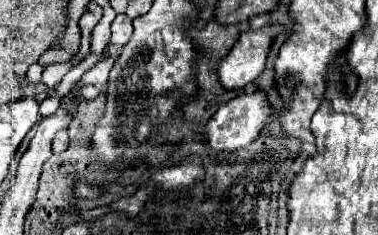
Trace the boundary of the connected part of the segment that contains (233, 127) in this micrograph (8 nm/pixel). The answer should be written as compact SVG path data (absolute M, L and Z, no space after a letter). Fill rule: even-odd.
M255 89L251 93L241 93L233 97L229 103L221 105L219 111L213 115L213 119L209 121L205 129L205 137L215 151L235 151L235 149L247 147L253 139L257 139L263 127L269 123L269 119L271 119L271 107L269 107L267 95Z

